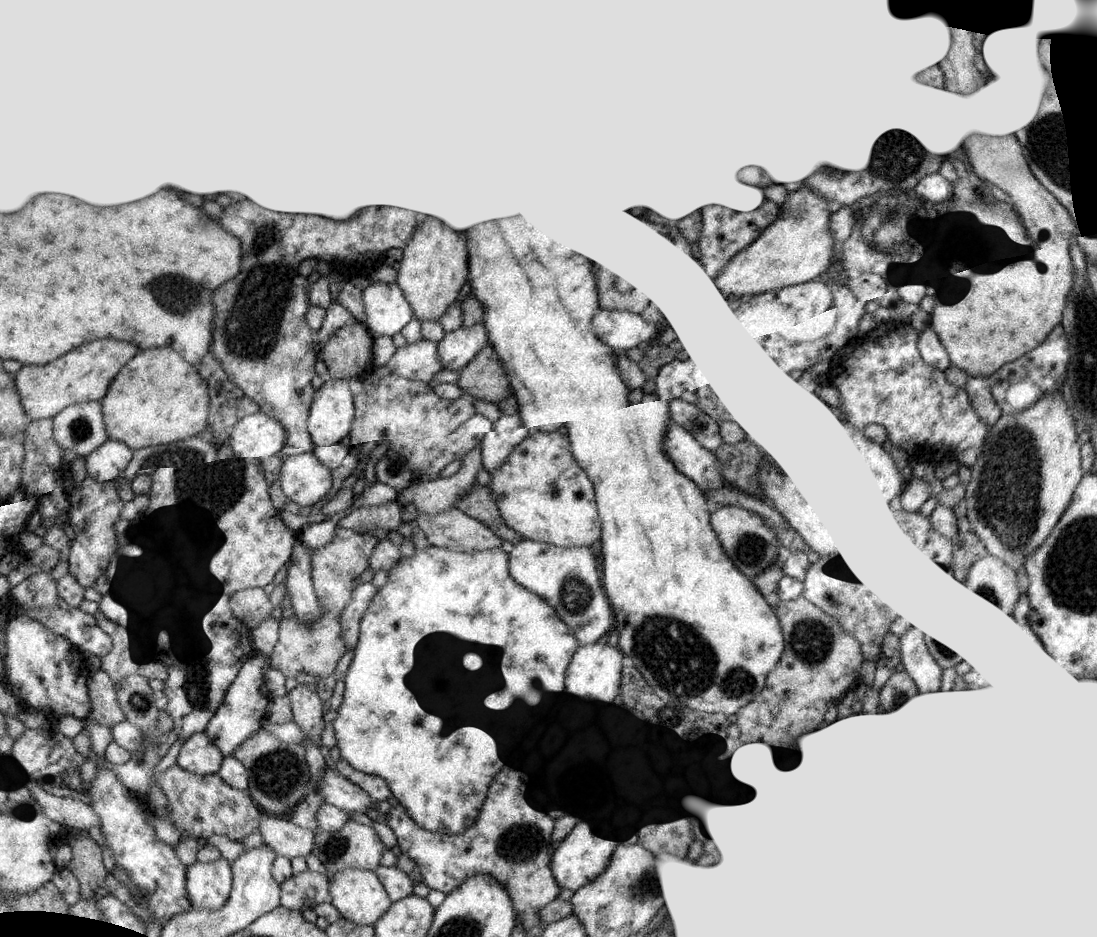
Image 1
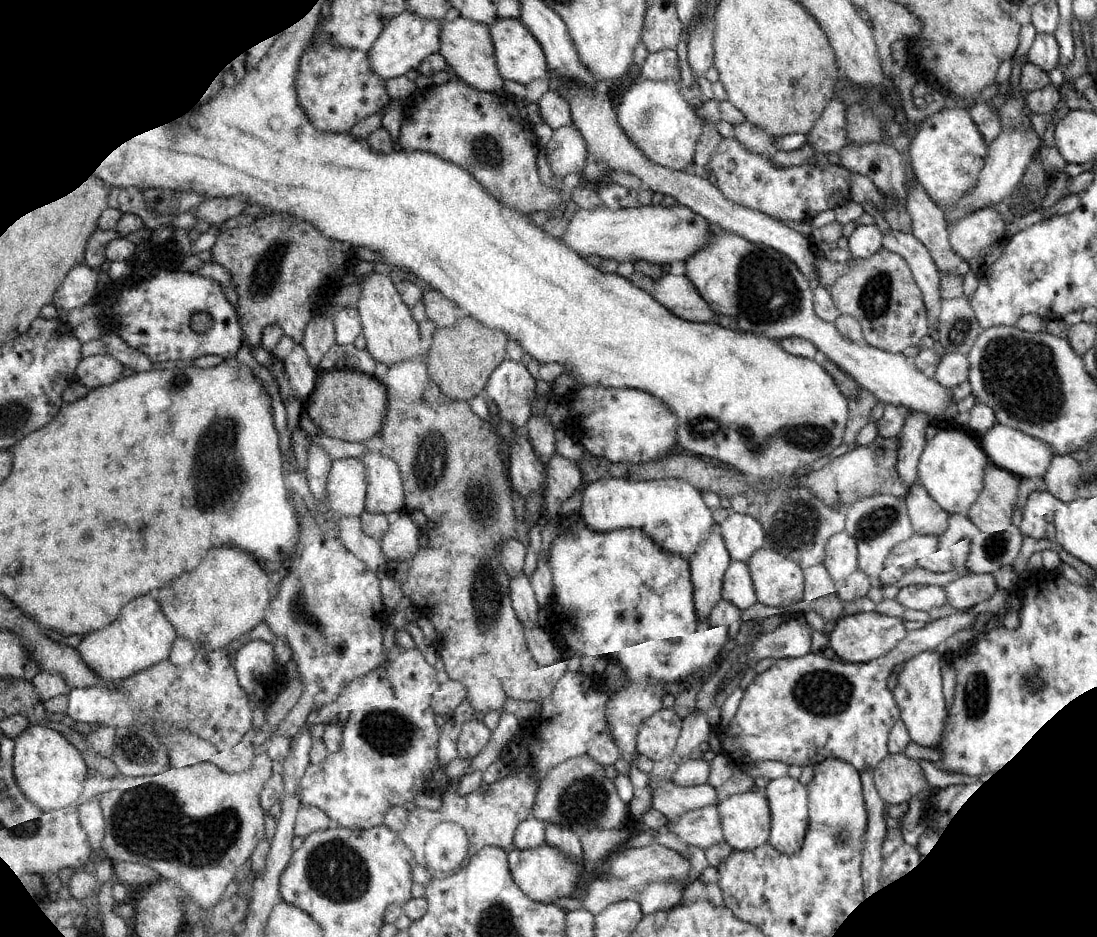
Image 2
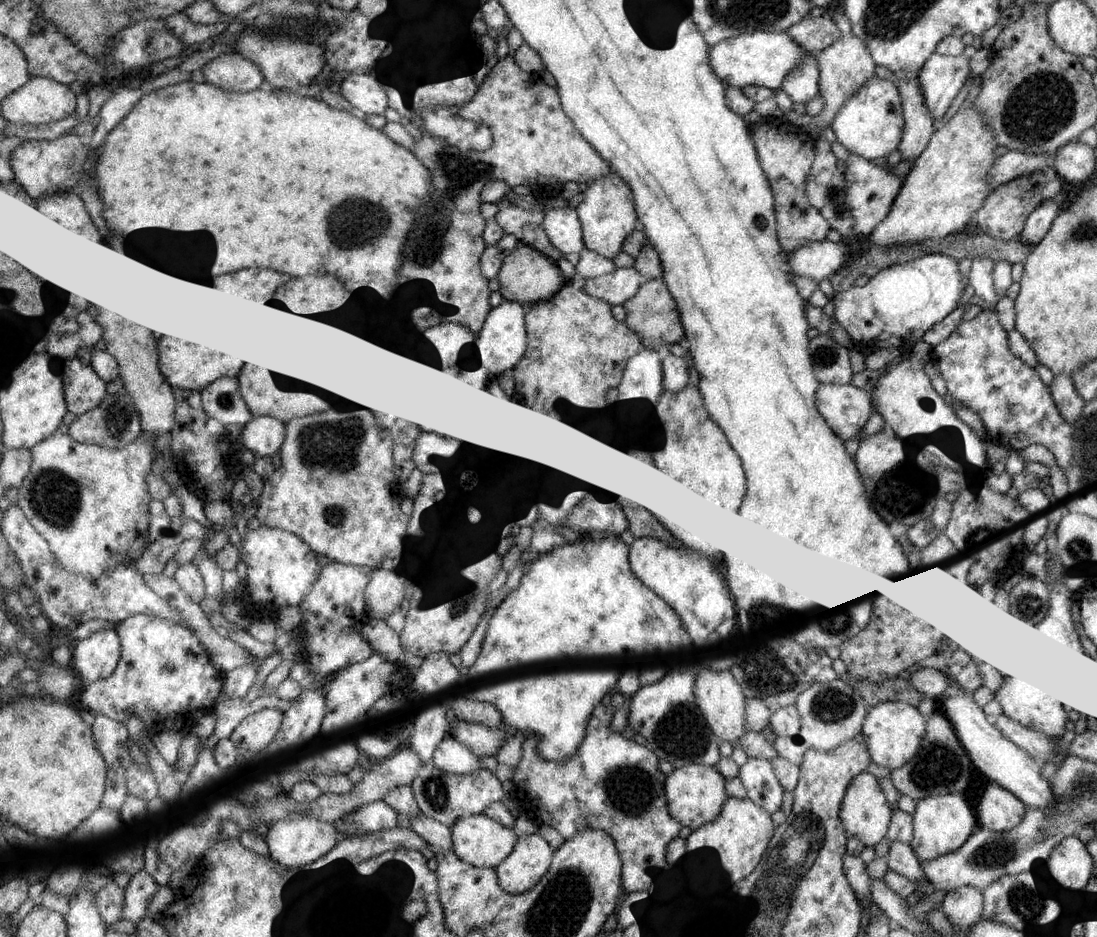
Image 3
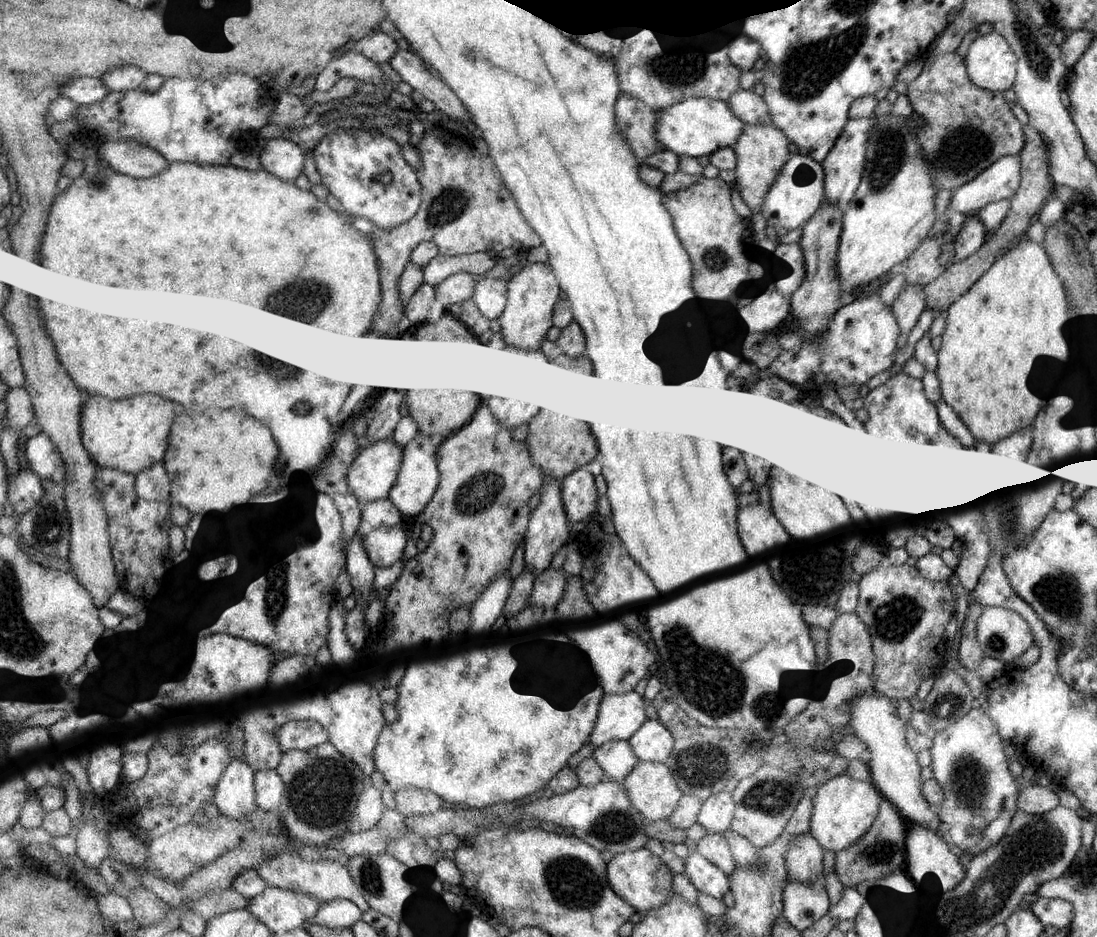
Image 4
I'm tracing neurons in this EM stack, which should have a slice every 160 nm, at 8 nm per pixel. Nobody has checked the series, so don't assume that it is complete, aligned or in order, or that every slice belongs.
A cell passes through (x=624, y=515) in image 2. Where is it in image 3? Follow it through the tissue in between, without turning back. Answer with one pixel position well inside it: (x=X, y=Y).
(x=687, y=581)

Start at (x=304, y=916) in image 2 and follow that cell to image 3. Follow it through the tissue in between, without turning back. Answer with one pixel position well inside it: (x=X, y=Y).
(x=94, y=660)

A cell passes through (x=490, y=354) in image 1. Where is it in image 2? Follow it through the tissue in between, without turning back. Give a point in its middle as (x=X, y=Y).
(x=462, y=358)

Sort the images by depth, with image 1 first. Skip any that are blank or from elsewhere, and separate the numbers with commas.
1, 3, 4, 2

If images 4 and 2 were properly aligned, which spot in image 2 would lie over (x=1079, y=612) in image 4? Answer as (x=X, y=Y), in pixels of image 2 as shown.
(x=1006, y=176)

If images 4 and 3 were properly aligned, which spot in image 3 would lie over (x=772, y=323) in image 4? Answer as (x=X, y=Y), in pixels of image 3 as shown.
(x=853, y=262)

